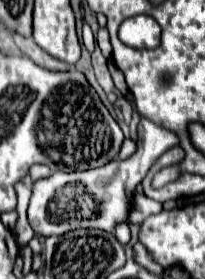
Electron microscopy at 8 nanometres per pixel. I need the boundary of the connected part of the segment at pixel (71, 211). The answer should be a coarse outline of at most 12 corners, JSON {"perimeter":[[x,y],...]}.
{"perimeter":[[142,118],[138,150],[34,182],[28,222],[44,238],[114,232],[176,134]]}

